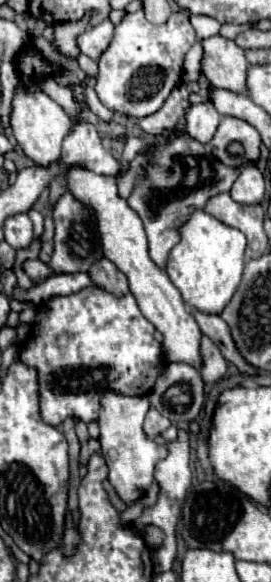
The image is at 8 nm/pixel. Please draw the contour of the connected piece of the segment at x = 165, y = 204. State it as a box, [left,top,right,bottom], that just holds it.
[127,134,243,268]

